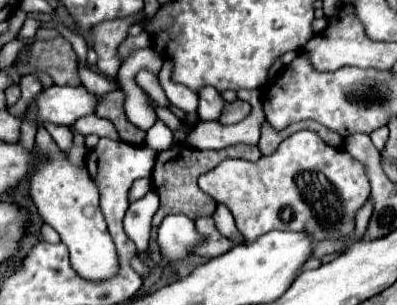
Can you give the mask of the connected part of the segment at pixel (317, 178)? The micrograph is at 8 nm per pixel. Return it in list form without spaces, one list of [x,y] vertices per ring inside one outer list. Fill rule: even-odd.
[[[311,130],[291,134],[273,154],[261,156],[257,162],[223,160],[199,178],[199,188],[231,210],[247,242],[271,230],[305,232],[313,244],[343,240],[355,230],[355,214],[371,194],[363,164],[351,160],[343,148],[325,144]]]

